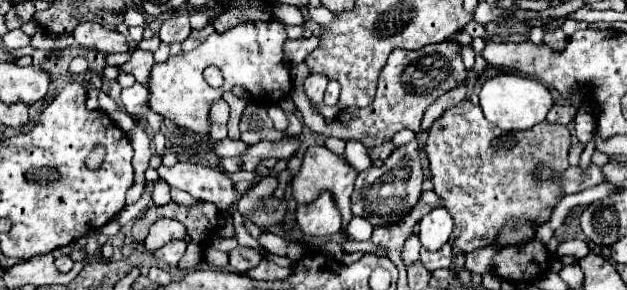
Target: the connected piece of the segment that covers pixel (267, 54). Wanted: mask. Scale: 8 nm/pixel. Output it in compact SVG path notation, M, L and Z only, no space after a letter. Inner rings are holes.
M271 19L259 23L245 23L229 29L227 33L213 33L191 53L179 53L171 57L167 63L153 65L149 89L151 101L149 107L155 113L165 115L167 119L175 121L179 127L197 133L209 133L209 107L215 99L219 99L225 91L231 91L233 85L241 85L251 93L251 99L269 107L291 91L291 73L283 61L283 43L287 41L285 27ZM215 65L223 75L221 87L209 87L203 79L203 71Z

